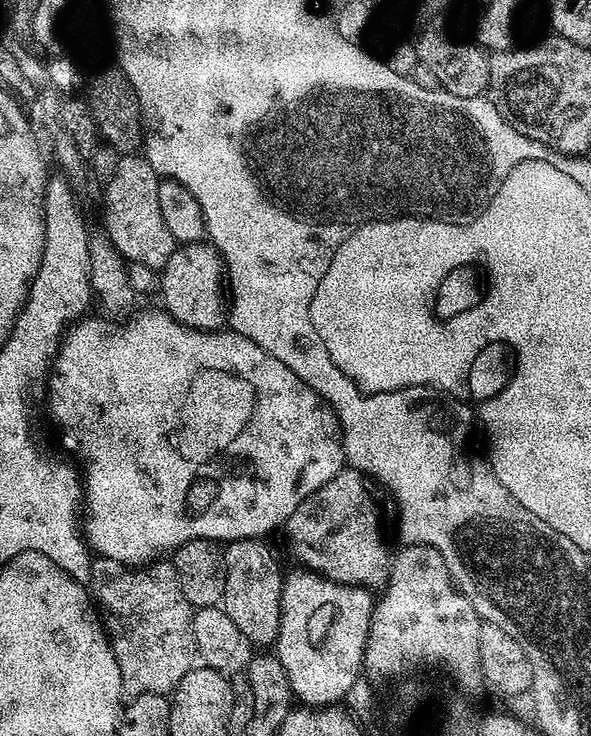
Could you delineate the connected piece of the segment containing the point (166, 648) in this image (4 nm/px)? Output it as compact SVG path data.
M96 558L93 561L93 564L92 561L90 564L90 595L104 622L108 641L112 644L124 692L129 697L142 694L163 696L175 692L178 682L182 682L182 678L198 660L194 640L194 609L186 594L182 594L175 563L161 558L151 564L133 567L131 570L108 572L109 561L103 558Z

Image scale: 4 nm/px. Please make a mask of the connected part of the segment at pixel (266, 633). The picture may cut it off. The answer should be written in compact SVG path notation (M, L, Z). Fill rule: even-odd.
M263 539L234 540L223 549L226 566L226 590L223 610L237 626L243 639L250 645L275 645L280 629L280 603L284 576L276 556L264 545Z

